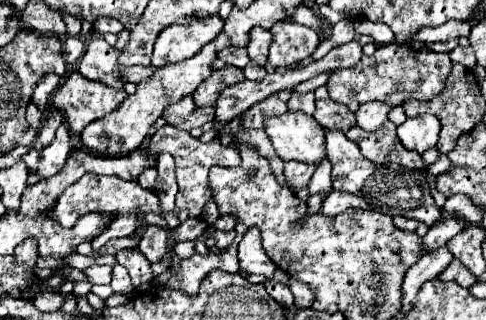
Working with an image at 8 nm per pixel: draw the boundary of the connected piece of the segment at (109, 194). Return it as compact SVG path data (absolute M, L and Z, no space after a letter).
M86 173L82 175L74 185L70 185L54 203L54 207L50 209L50 219L58 221L62 227L72 227L78 217L82 217L84 213L110 213L110 215L124 215L124 213L132 213L132 211L138 211L138 217L136 217L136 231L134 235L142 235L146 225L144 225L144 213L148 211L154 211L158 213L168 227L178 227L178 219L176 219L176 213L164 213L162 207L160 207L160 199L154 191L150 189L144 189L140 187L140 183L136 181L124 181L124 179L116 179L116 177L106 177L106 175L96 175L96 173Z

